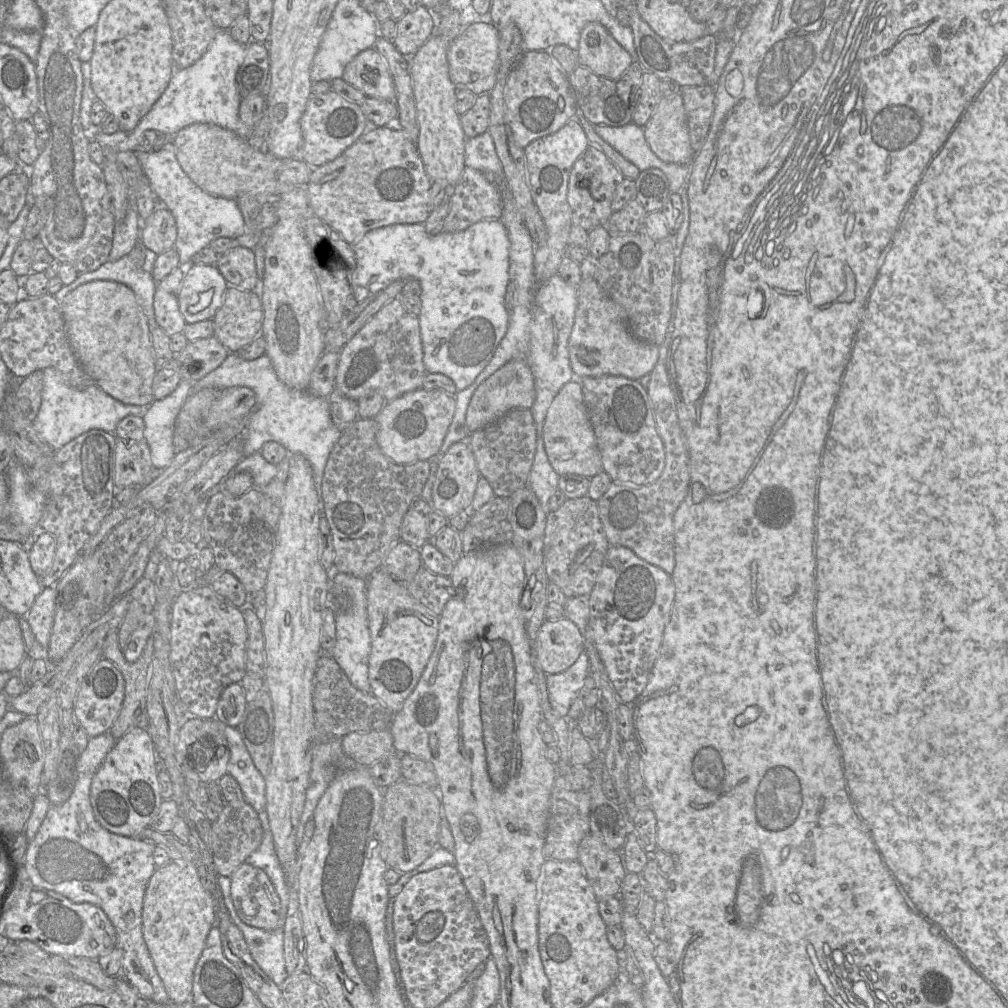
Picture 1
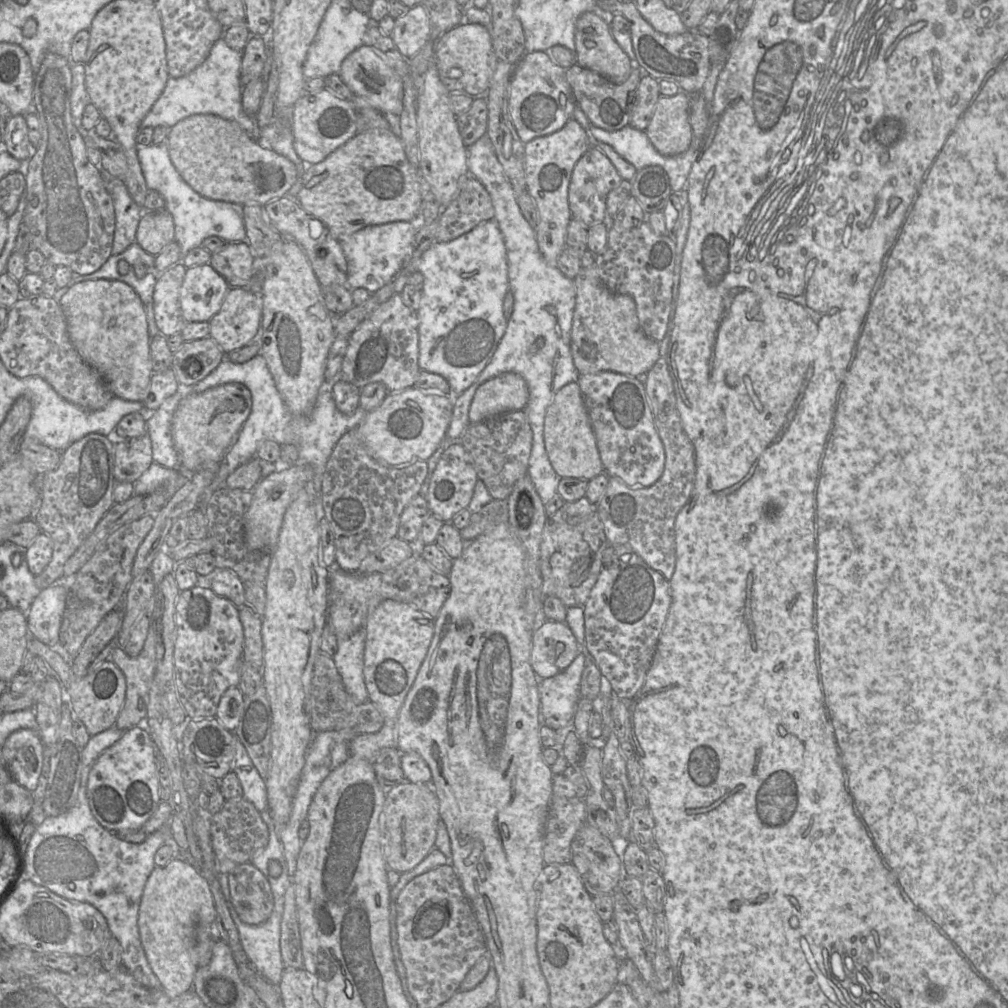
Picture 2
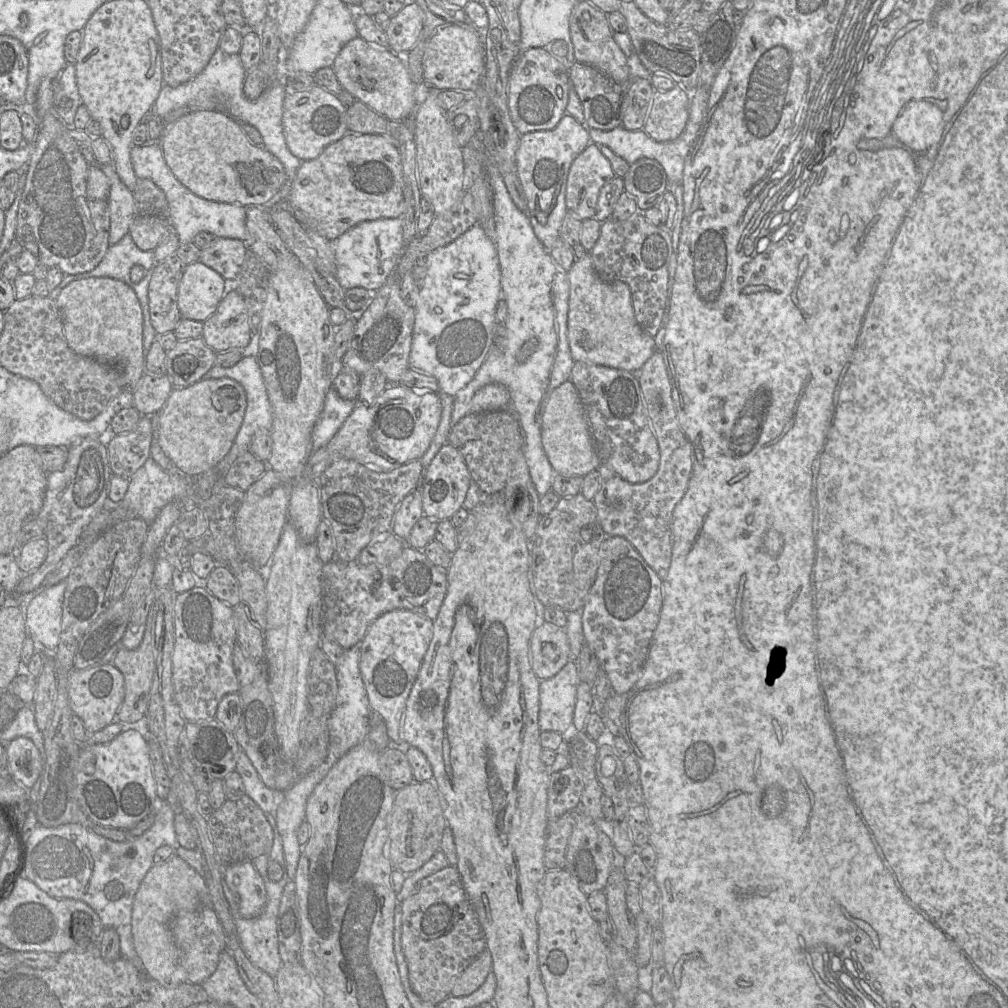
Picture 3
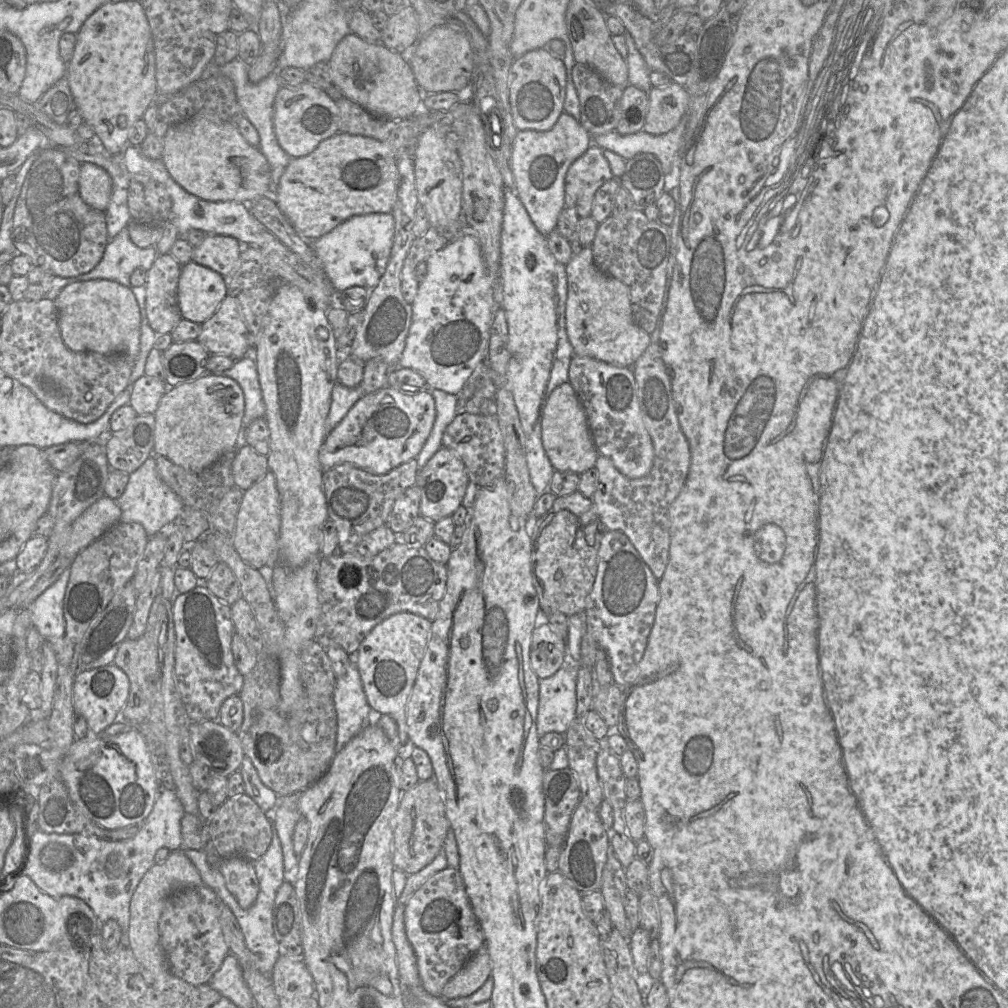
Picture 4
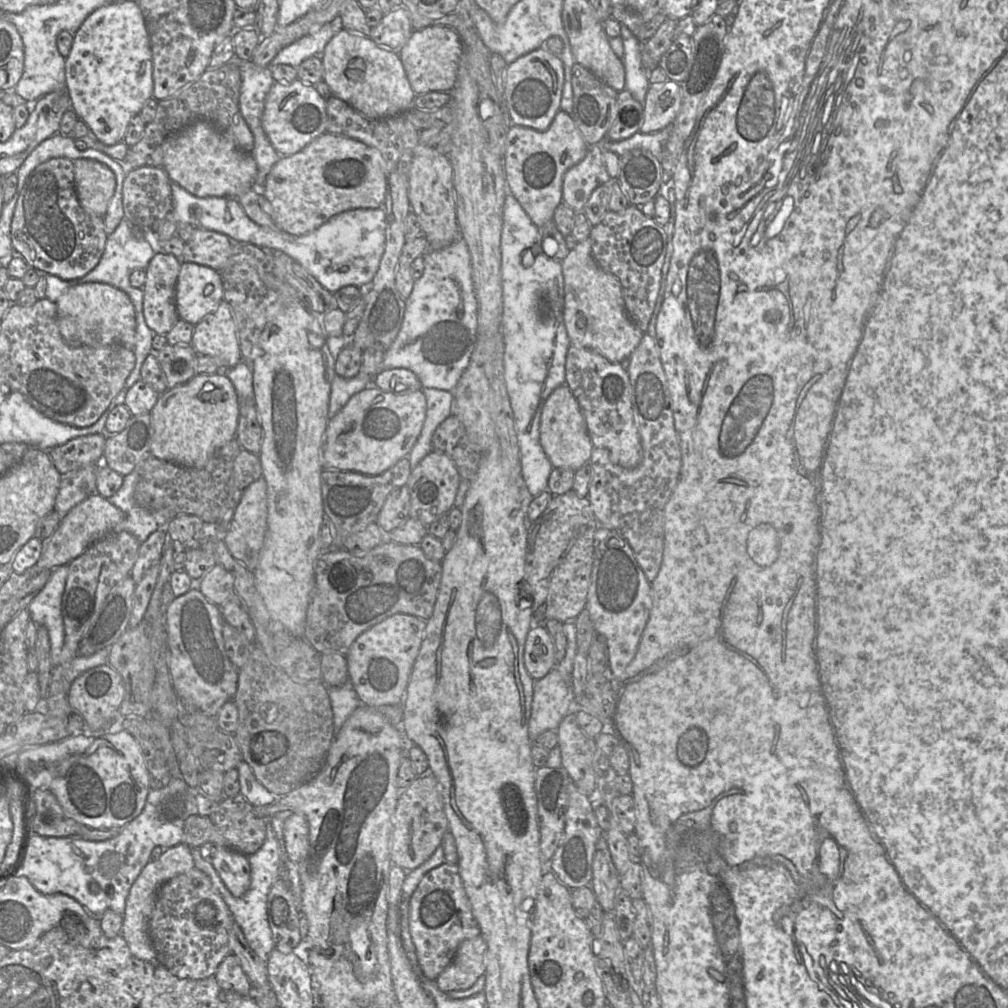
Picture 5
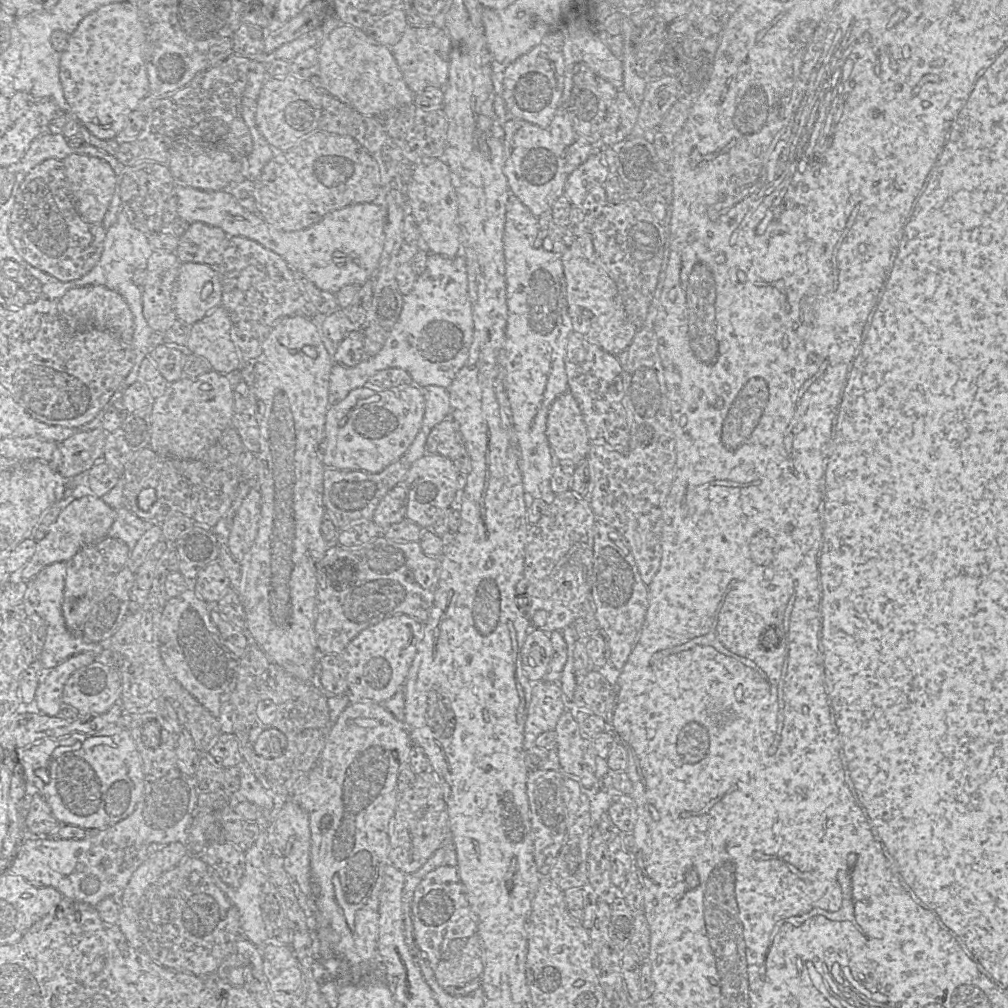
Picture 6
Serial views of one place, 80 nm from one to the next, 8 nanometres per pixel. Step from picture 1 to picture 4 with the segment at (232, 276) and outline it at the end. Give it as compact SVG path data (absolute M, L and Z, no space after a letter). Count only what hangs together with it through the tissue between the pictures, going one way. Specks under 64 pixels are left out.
M208 234L200 245L194 247L192 261L225 277L237 270L241 249L242 245L232 236Z

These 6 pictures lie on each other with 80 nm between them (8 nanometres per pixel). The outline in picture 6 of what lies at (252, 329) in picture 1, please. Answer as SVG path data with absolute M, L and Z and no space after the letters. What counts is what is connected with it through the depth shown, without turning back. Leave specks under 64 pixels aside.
M222 305L192 325L185 350L205 358L218 373L239 369L241 358L233 341L232 324Z

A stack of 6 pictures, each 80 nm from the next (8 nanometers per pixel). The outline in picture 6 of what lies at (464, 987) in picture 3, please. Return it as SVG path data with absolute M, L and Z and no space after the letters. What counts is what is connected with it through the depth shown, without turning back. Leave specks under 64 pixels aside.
M479 934L454 939L435 968L442 988L464 987L480 977L484 970L484 948Z

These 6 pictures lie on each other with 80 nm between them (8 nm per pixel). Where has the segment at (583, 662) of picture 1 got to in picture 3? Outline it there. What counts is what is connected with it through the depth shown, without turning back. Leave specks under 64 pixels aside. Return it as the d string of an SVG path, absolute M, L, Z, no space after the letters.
M570 659L555 676L540 681L540 732L556 731L565 737L566 743L566 735L573 730L579 683L576 659Z

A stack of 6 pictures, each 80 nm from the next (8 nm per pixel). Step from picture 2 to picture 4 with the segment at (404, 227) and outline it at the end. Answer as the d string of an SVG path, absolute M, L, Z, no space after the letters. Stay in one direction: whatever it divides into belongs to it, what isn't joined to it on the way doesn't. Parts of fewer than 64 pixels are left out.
M391 213L355 215L312 242L323 272L335 291L353 286L374 289L385 272L393 244L394 219Z

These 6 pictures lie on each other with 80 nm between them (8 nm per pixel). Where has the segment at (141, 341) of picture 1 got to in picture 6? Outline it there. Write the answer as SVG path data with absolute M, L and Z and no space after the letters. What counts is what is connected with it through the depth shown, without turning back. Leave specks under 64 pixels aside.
M84 286L73 288L59 300L59 311L74 330L95 327L110 331L123 342L131 344L134 334L134 319L125 299L105 286Z

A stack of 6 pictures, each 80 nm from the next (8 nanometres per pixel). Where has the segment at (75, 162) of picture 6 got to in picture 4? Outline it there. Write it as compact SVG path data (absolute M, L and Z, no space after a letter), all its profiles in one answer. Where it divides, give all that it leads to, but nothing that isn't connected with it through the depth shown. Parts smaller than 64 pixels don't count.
M90 162L81 163L79 187L86 204L106 211L112 195L112 179L105 169Z

